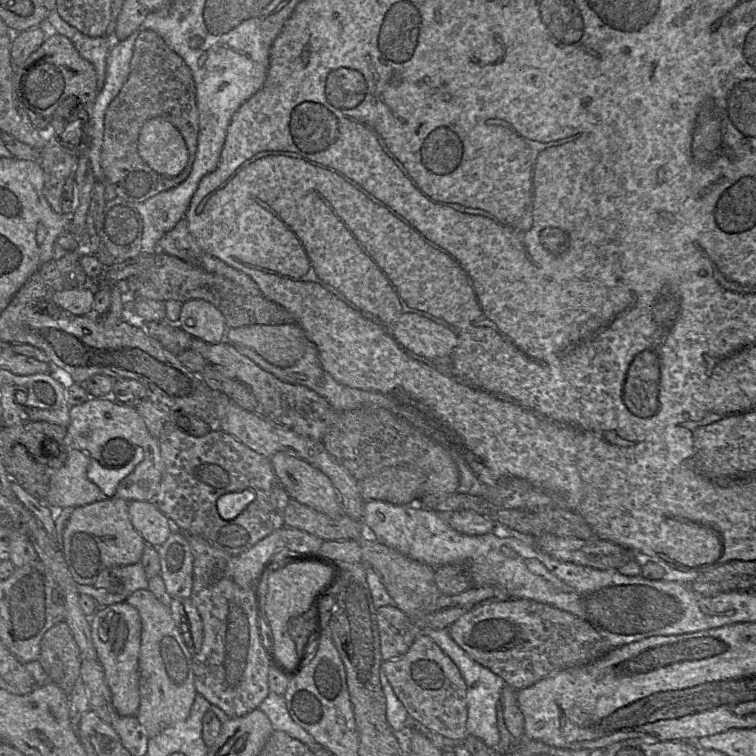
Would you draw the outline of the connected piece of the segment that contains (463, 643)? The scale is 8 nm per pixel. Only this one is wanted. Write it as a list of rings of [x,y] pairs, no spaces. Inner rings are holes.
[[[510,599],[507,601],[484,603],[477,605],[468,612],[466,612],[465,614],[463,614],[453,624],[451,624],[448,627],[448,632],[450,636],[453,638],[453,640],[469,655],[469,657],[471,657],[474,661],[476,661],[480,665],[490,669],[493,673],[501,677],[505,681],[506,685],[511,686],[517,691],[530,687],[535,683],[537,683],[538,681],[560,670],[571,667],[583,666],[592,663],[604,657],[613,649],[613,647],[588,622],[582,620],[581,618],[569,612],[558,609],[554,606],[527,599]]]

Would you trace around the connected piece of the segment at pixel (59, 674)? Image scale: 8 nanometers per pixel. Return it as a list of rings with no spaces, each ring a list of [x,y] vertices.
[[[65,621],[57,623],[44,634],[37,661],[49,681],[70,695],[74,685],[80,681],[82,657]]]

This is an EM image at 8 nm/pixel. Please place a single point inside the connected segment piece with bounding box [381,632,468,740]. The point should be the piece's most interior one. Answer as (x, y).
(427, 682)

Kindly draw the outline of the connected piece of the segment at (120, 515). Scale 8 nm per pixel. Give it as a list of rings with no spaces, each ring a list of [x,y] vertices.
[[[108,499],[76,507],[63,530],[61,550],[68,569],[79,585],[94,585],[99,574],[108,567],[126,566],[141,561],[146,542],[131,524],[125,499]]]

